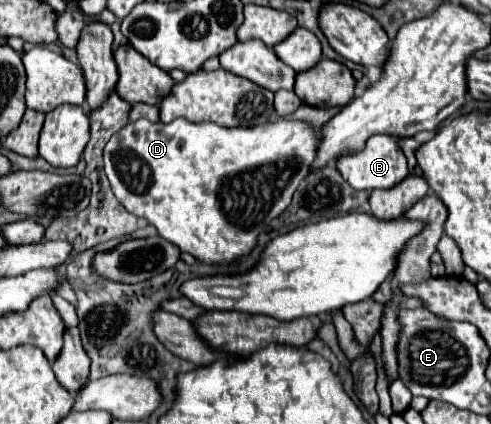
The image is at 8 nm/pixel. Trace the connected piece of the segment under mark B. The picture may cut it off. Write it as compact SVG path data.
M375 134L367 140L363 150L357 152L349 152L337 158L337 170L341 172L343 180L349 182L349 186L353 186L355 190L375 190L375 188L393 188L395 184L399 184L407 174L407 160L405 154L401 152L399 144L395 138L387 136L387 134Z

